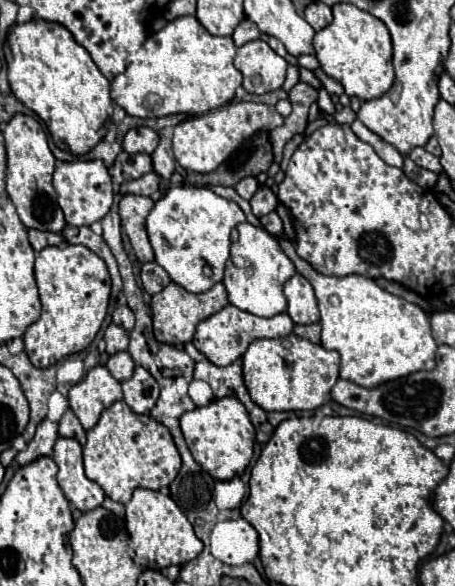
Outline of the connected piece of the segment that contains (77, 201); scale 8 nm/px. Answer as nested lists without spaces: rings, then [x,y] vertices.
[[[101,160],[61,162],[53,174],[53,188],[57,192],[57,202],[65,214],[65,220],[71,226],[91,226],[93,222],[101,220],[113,204],[111,176]]]

